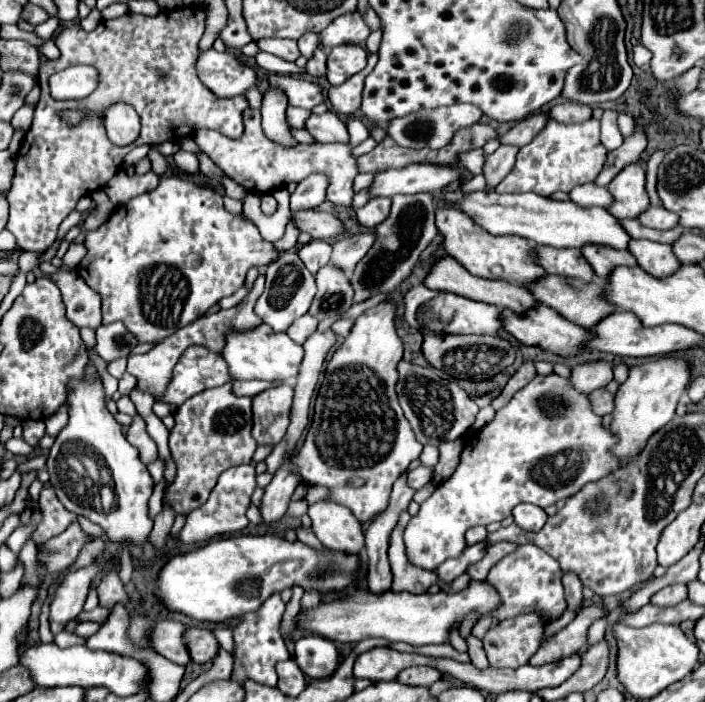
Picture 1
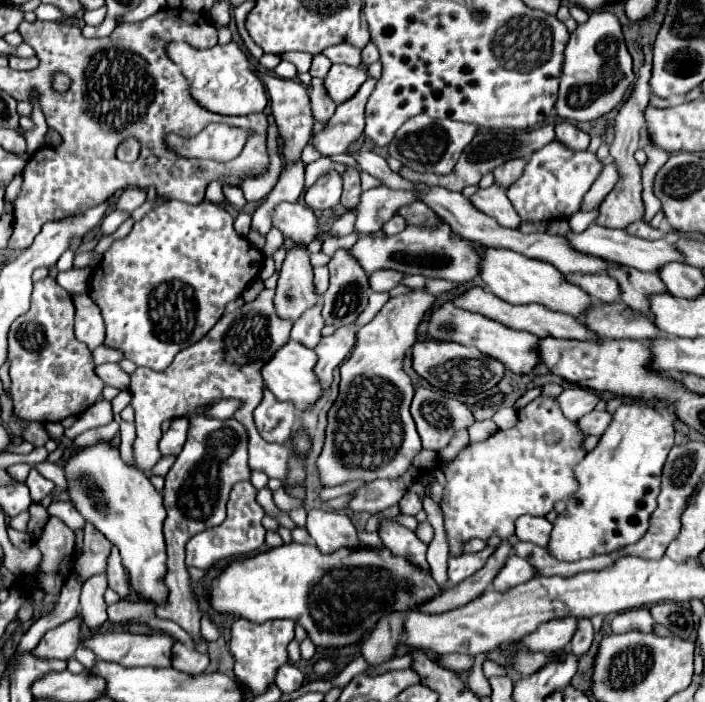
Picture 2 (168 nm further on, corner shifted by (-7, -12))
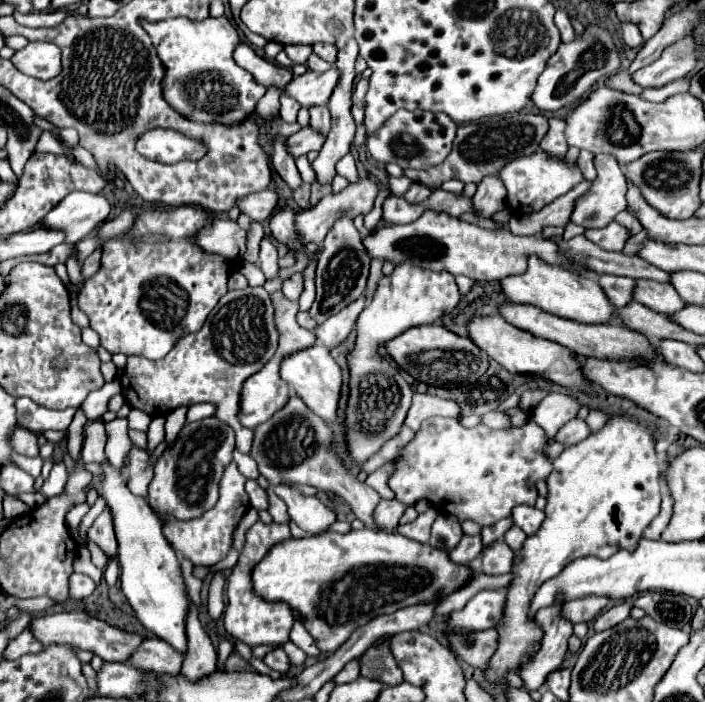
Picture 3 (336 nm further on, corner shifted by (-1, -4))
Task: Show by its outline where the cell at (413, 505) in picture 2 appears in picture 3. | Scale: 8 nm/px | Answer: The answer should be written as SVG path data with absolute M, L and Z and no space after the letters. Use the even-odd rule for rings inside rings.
M394 498L394 500L380 500L380 504L374 510L374 520L378 522L378 526L394 530L398 526L398 520L402 518L406 508L408 506L398 502L398 498Z

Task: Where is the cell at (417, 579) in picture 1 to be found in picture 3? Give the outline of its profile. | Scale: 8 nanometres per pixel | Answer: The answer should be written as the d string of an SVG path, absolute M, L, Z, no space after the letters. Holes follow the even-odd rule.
M294 396L266 424L260 424L254 430L254 444L250 456L256 460L260 474L270 482L270 486L276 486L280 482L296 482L310 484L318 490L330 490L352 506L352 512L358 520L366 524L366 528L382 530L374 522L374 508L380 502L378 492L374 492L364 482L358 482L346 472L342 460L330 452L330 442L332 432L326 422L314 412L310 412L310 408L298 396Z

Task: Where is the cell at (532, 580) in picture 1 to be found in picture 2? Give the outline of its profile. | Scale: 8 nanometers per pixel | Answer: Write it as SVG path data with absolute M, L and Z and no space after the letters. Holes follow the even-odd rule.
M510 554L508 560L506 560L506 564L498 572L498 576L494 578L492 586L496 590L500 590L500 592L506 592L508 588L514 588L520 582L528 582L534 574L536 572L532 572L532 566L524 558L516 556L516 554Z

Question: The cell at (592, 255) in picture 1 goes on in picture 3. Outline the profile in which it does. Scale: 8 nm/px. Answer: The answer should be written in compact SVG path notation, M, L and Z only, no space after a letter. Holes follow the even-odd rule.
M636 280L634 286L634 300L648 306L654 312L670 316L684 308L682 298L674 290L672 284L662 284L656 280Z

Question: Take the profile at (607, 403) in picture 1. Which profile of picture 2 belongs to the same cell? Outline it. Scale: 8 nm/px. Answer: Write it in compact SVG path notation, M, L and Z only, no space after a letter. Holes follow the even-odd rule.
M594 410L594 412L590 412L588 416L582 416L582 418L578 420L578 428L580 428L586 436L602 436L604 430L608 428L610 420L612 420L612 416L610 416L608 412L598 412L598 410Z

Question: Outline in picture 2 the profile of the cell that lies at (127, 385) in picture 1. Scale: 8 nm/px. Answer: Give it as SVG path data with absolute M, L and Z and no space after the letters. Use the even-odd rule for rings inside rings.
M122 390L114 400L112 400L112 408L114 408L114 414L120 414L128 404L130 404L130 400L132 400L132 396L130 396L130 392L128 390Z

